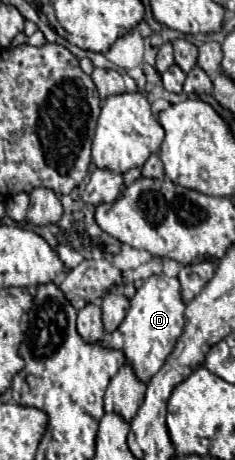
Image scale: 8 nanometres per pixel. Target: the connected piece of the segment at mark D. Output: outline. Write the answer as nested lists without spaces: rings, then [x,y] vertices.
[[[166,274],[150,276],[132,296],[128,314],[124,322],[110,334],[106,342],[108,348],[118,348],[126,354],[126,362],[134,366],[136,376],[142,382],[148,382],[166,362],[166,356],[174,350],[174,344],[182,336],[182,328],[186,326],[184,316],[186,304],[180,294],[178,278],[168,278]]]

